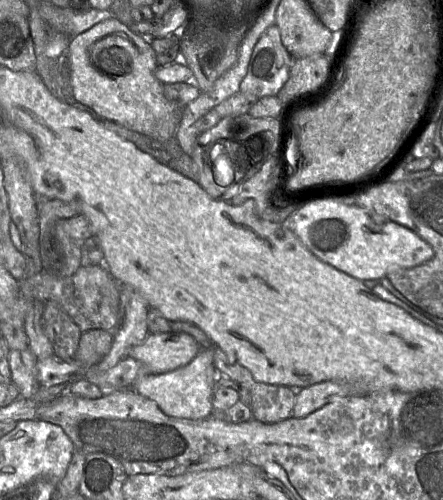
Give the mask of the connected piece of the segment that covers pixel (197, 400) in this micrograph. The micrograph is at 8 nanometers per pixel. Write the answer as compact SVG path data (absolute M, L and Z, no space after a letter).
M213 347L200 349L187 365L160 374L147 374L134 383L134 391L156 402L167 416L182 419L202 420L212 414L212 393L214 383L212 371Z

